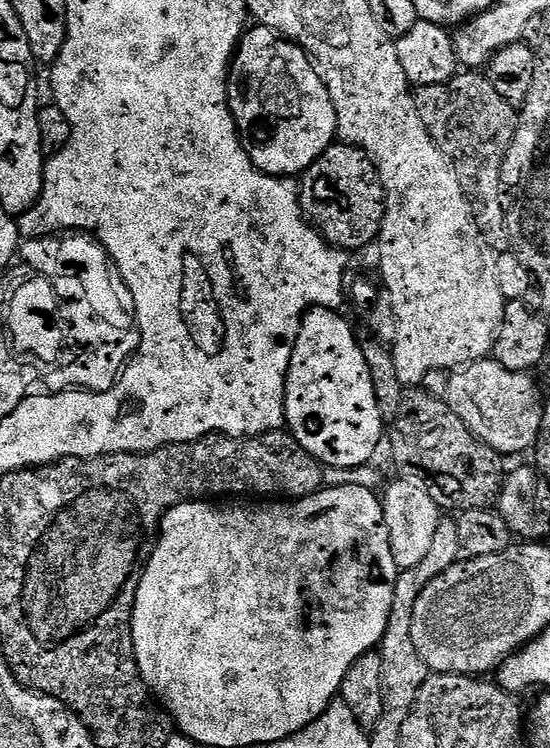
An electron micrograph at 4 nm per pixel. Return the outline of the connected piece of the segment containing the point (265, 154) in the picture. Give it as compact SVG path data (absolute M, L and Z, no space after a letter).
M258 26L249 27L240 37L234 57L234 76L240 79L240 101L237 104L235 101L234 115L237 125L247 135L249 132L256 143L256 148L251 149L256 167L269 176L299 177L328 149L324 144L324 92L328 85L310 57L300 45L282 36L272 26L262 26L262 36L258 34Z

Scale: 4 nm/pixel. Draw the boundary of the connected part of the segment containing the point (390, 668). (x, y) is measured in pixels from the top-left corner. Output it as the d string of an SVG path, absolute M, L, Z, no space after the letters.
M420 564L405 569L396 581L395 608L392 609L392 621L388 624L387 633L380 643L380 653L384 662L384 683L387 687L389 717L401 718L417 703L417 696L425 684L430 671L421 660L415 644L411 638L411 624L413 609L422 589L436 577L435 572L428 572L428 576L420 576Z

